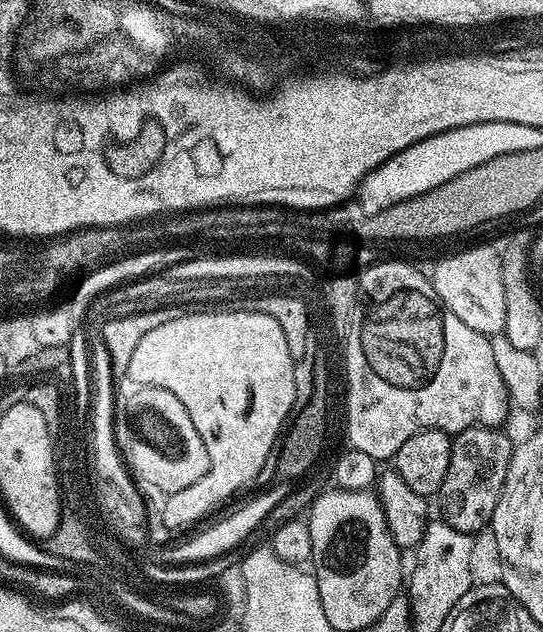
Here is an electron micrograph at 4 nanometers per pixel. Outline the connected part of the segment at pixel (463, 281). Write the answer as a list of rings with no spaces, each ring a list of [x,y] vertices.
[[[496,246],[472,247],[446,255],[438,258],[432,267],[433,294],[445,304],[445,308],[455,313],[455,317],[459,317],[459,321],[463,321],[463,325],[471,325],[471,329],[490,337],[500,336],[504,332],[507,309],[501,256]]]

